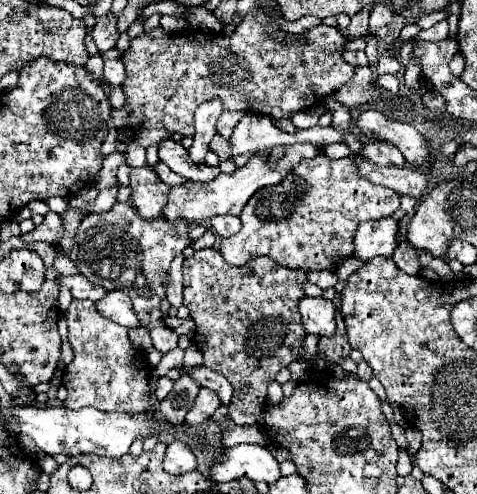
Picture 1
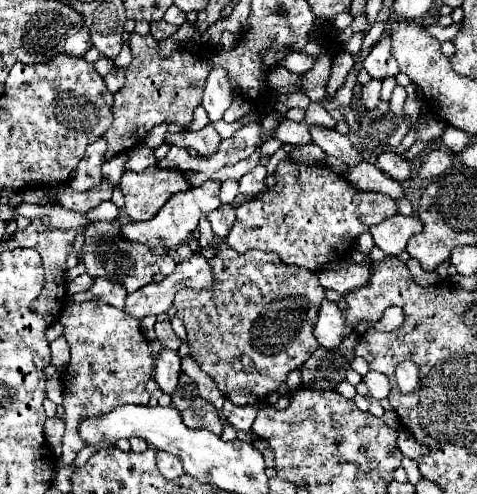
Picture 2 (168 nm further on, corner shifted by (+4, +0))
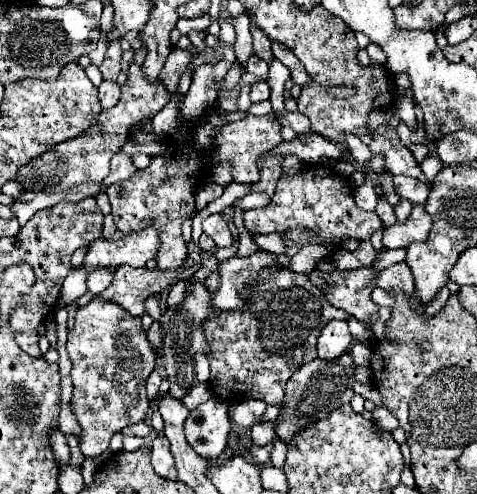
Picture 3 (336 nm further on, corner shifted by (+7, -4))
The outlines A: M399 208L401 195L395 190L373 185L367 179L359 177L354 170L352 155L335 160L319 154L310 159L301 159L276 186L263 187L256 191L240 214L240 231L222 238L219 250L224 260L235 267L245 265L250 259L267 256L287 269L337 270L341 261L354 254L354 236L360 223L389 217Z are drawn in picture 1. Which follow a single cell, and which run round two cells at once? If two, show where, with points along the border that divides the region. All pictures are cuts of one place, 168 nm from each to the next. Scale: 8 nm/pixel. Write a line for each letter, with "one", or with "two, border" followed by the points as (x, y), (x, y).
A: one

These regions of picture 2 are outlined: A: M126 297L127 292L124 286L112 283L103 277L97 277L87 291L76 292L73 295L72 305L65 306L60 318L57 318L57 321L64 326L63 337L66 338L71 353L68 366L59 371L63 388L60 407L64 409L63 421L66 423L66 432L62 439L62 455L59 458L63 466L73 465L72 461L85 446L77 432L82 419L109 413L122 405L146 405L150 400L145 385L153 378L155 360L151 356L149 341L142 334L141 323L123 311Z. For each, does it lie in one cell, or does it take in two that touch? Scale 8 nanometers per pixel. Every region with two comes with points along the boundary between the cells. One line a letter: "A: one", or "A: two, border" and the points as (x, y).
A: two, border (74, 302), (83, 300), (102, 301), (122, 309)

